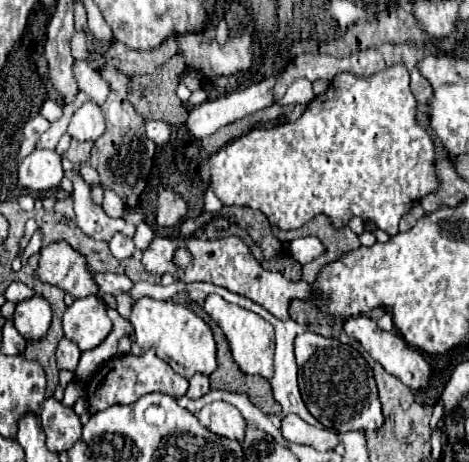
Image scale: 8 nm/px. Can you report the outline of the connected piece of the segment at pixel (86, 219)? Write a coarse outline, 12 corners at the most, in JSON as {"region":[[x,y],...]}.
{"region":[[71,169],[77,223],[97,241],[109,241],[115,233],[135,235],[135,227],[121,217],[109,217],[95,205],[89,187]]}

